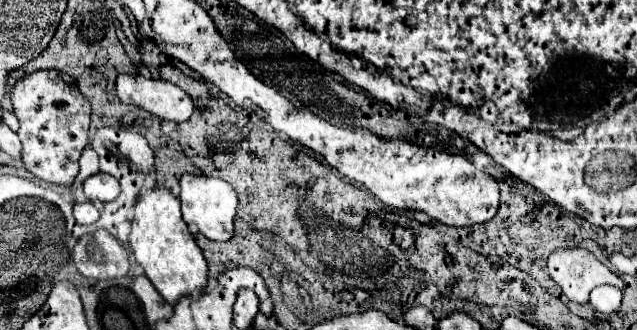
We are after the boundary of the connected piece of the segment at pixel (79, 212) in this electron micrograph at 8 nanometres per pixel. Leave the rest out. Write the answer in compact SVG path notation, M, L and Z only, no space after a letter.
M74 203L72 215L74 215L76 223L80 223L80 225L90 225L90 223L94 223L94 221L100 217L100 211L98 211L98 207L92 205L92 203Z

